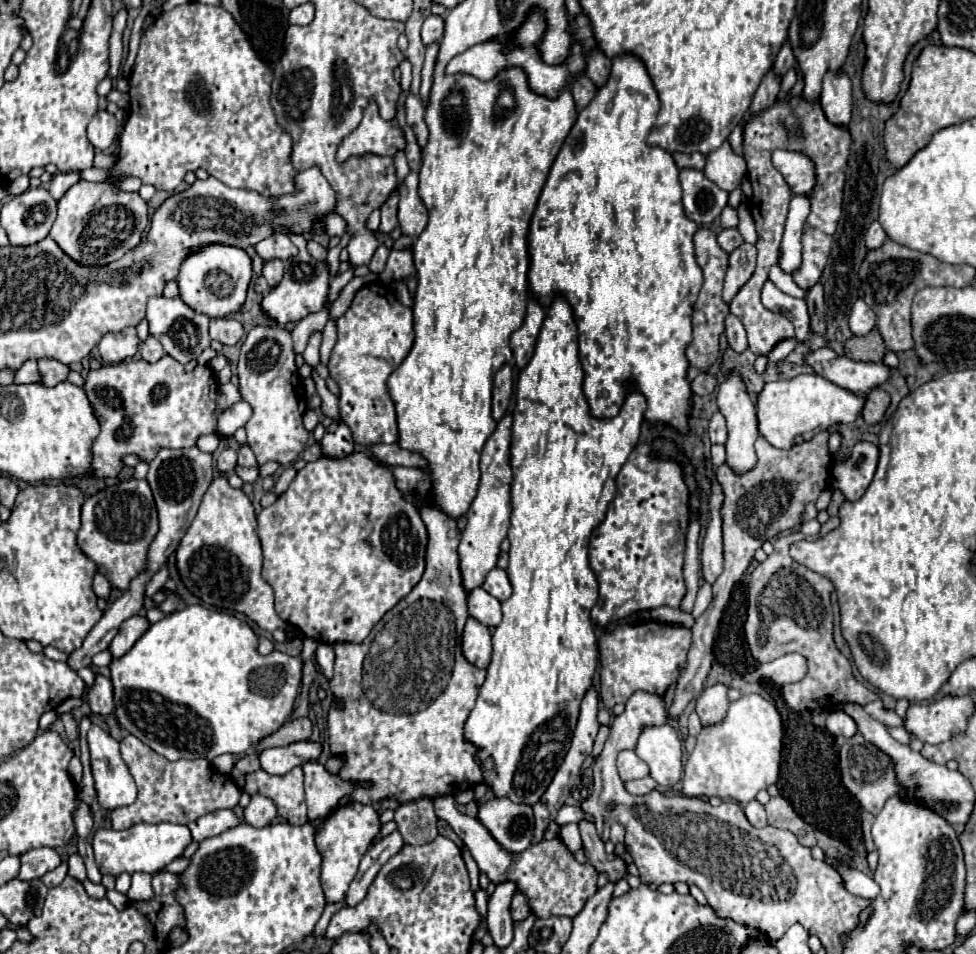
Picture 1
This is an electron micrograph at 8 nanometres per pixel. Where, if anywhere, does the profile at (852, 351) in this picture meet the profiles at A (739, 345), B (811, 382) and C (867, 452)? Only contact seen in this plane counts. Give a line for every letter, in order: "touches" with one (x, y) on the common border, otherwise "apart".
A: apart
B: apart
C: apart

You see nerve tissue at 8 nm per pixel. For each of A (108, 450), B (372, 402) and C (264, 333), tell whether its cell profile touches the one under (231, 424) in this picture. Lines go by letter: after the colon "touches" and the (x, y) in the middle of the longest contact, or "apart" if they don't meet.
A: touches (216, 424)
B: apart
C: touches (250, 407)

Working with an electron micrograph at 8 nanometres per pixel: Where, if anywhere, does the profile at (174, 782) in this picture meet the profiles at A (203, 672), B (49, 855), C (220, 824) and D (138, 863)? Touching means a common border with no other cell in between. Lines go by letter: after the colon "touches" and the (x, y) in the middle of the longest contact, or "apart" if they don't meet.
A: touches (163, 755)
B: apart
C: touches (209, 813)
D: touches (147, 823)

